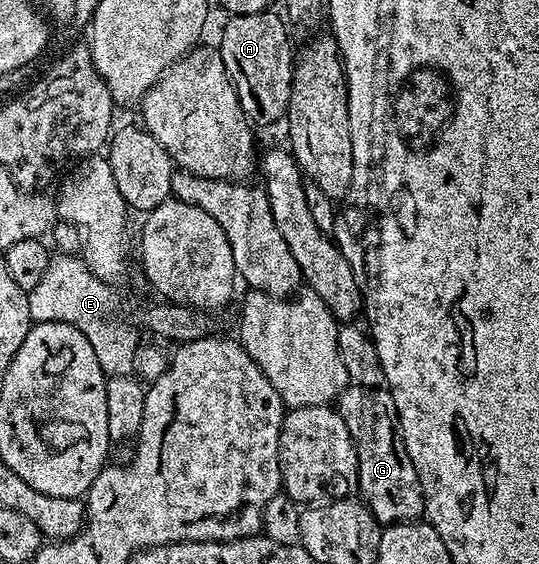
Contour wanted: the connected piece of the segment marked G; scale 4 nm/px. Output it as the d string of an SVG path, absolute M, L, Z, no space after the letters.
M350 383L337 398L335 408L343 423L347 423L347 431L355 443L360 500L368 505L378 525L384 527L418 520L425 511L425 496L421 493L415 463L411 463L411 455L403 447L395 399L388 388L380 388Z

